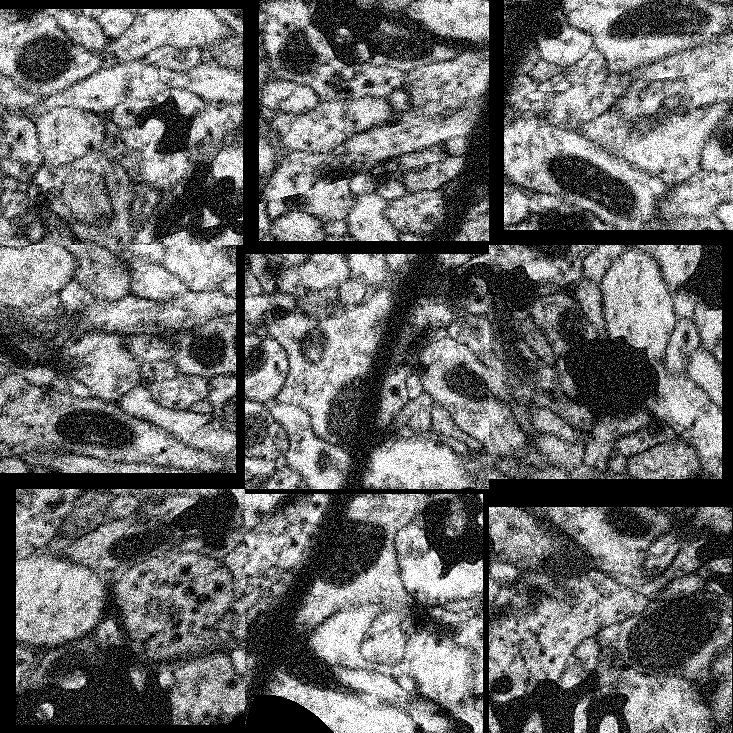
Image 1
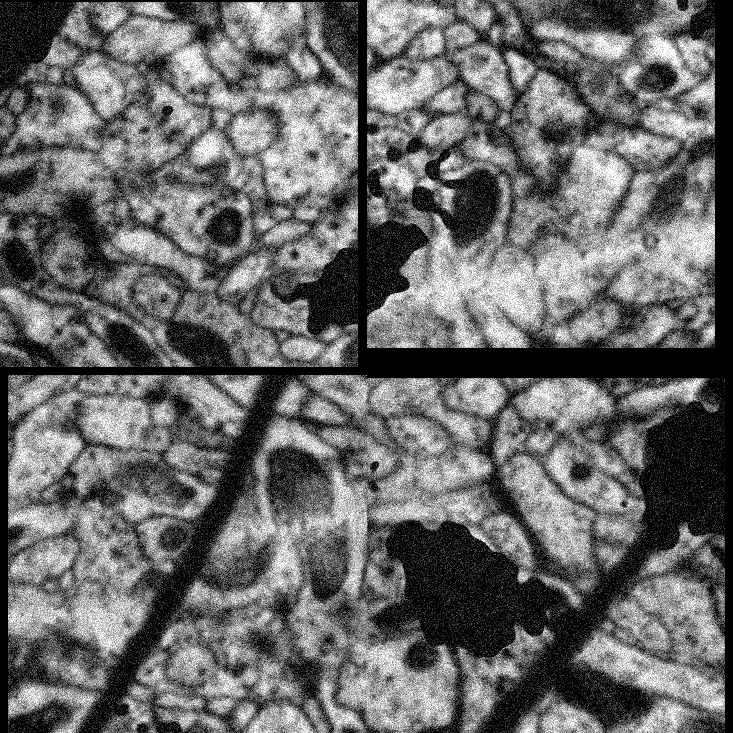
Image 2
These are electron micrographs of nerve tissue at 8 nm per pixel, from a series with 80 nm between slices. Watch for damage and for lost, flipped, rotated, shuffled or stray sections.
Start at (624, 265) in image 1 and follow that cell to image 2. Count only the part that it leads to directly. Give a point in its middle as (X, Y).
(263, 14)

